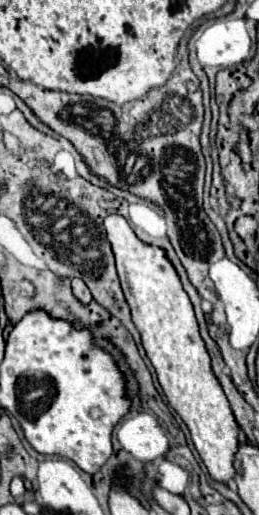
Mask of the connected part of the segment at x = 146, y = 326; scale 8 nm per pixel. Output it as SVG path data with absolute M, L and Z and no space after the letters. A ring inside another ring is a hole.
M110 214L104 218L104 228L116 258L116 270L132 310L132 320L142 336L142 346L150 358L158 382L168 404L178 412L192 434L192 442L214 480L228 482L234 478L234 454L238 448L240 426L234 420L230 404L218 378L212 372L210 354L198 332L192 302L182 288L174 264L168 260L164 248L142 242L126 218Z

